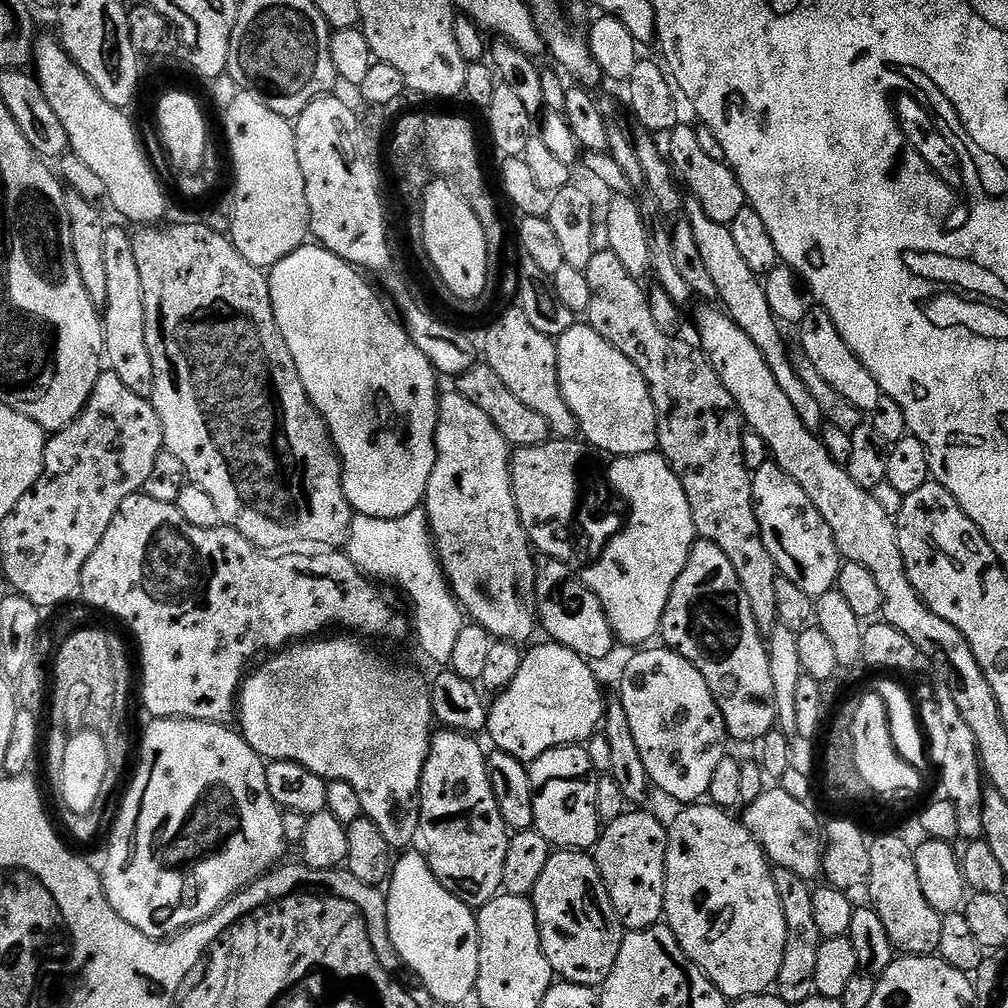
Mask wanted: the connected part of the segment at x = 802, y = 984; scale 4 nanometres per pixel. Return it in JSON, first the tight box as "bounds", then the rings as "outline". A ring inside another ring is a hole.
{"bounds":[772,868,822,1006],"outline":[[[780,868],[776,872],[773,873],[772,877],[780,895],[780,900],[783,902],[784,917],[788,926],[788,938],[786,954],[782,958],[782,970],[778,974],[774,988],[775,991],[780,991],[780,996],[786,1003],[799,1006],[804,1000],[810,999],[814,995],[816,987],[814,971],[818,964],[818,950],[822,943],[822,937],[814,919],[811,887],[788,869]]]}

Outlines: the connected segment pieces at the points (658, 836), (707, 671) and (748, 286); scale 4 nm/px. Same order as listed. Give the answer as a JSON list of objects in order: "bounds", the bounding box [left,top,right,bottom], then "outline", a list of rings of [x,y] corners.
[{"bounds":[594,811,667,932],"outline":[[[625,811],[624,815],[601,831],[600,840],[594,849],[594,859],[625,929],[640,932],[661,923],[667,849],[666,824],[648,812]]]},{"bounds":[660,538,777,740],"outline":[[[700,538],[692,545],[690,558],[686,562],[682,574],[678,574],[678,582],[674,582],[674,590],[666,602],[666,610],[664,611],[662,622],[660,623],[660,630],[662,633],[662,640],[665,640],[665,642],[668,643],[665,645],[667,645],[671,651],[685,656],[700,673],[706,677],[710,677],[712,696],[715,698],[716,703],[719,704],[720,709],[724,711],[724,721],[728,727],[729,737],[736,739],[737,736],[740,740],[756,740],[759,736],[765,735],[764,737],[767,737],[769,735],[767,732],[770,731],[771,728],[775,729],[777,727],[774,681],[773,675],[770,674],[770,658],[768,657],[768,646],[765,637],[761,633],[758,622],[755,621],[750,606],[750,599],[746,596],[746,591],[742,588],[742,582],[739,581],[739,576],[735,572],[733,560],[730,559],[723,549],[714,541]]]},{"bounds":[690,210,826,430],"outline":[[[701,210],[695,212],[694,214],[691,213],[690,219],[698,256],[700,260],[704,259],[704,268],[708,271],[708,276],[712,279],[717,294],[724,299],[724,304],[728,307],[727,315],[734,319],[736,324],[753,339],[754,346],[761,351],[762,358],[773,371],[778,386],[795,406],[798,418],[811,430],[819,430],[818,428],[825,427],[826,421],[823,412],[818,408],[818,402],[806,390],[802,378],[798,378],[794,372],[794,366],[788,357],[786,337],[784,338],[783,334],[780,333],[782,324],[771,312],[770,303],[766,300],[764,293],[764,284],[758,279],[757,273],[752,272],[746,266],[746,262],[742,262],[742,254],[738,254],[738,248],[734,246],[731,227],[714,223]]]}]

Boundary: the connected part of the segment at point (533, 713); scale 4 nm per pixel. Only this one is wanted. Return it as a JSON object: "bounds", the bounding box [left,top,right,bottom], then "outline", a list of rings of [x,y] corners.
{"bounds":[487,642,606,762],"outline":[[[547,642],[523,653],[524,661],[514,674],[514,682],[491,701],[488,708],[487,735],[492,735],[495,747],[507,756],[521,762],[537,760],[552,748],[580,746],[597,735],[606,711],[606,699],[600,693],[600,684],[592,673],[593,665],[564,644]]]}

